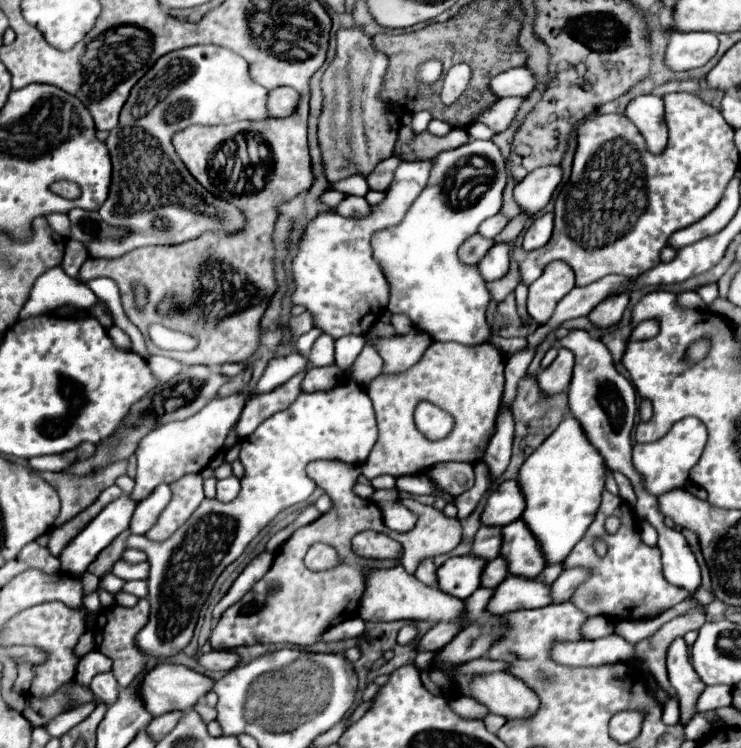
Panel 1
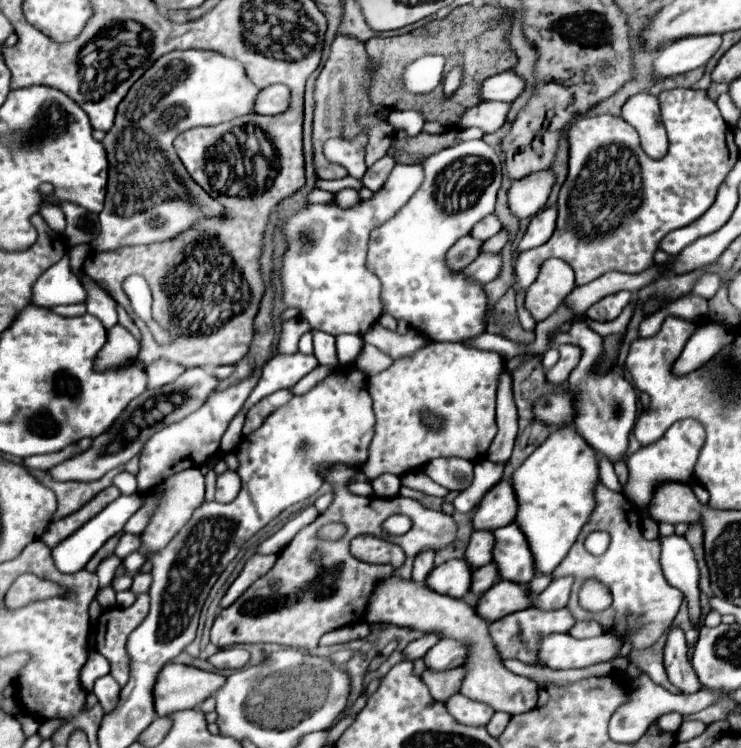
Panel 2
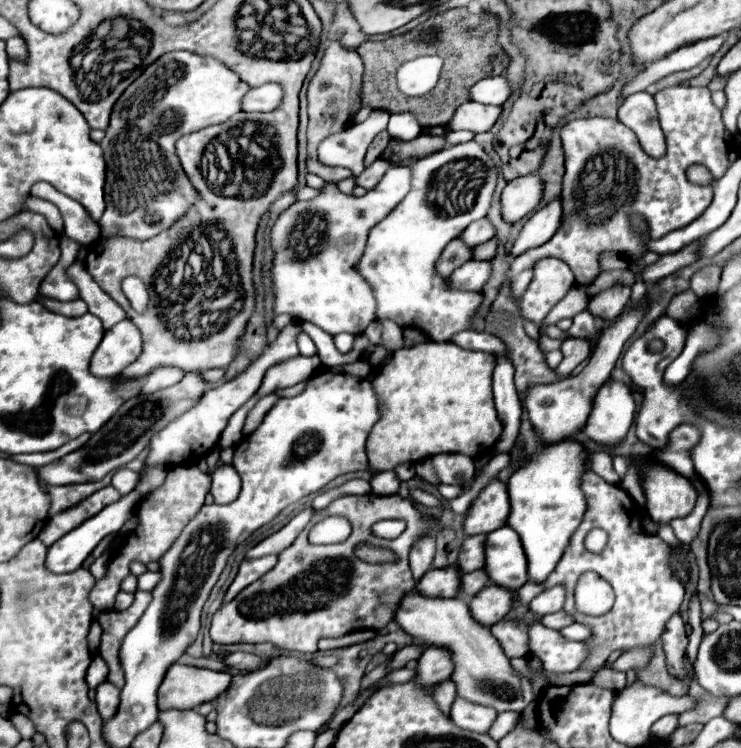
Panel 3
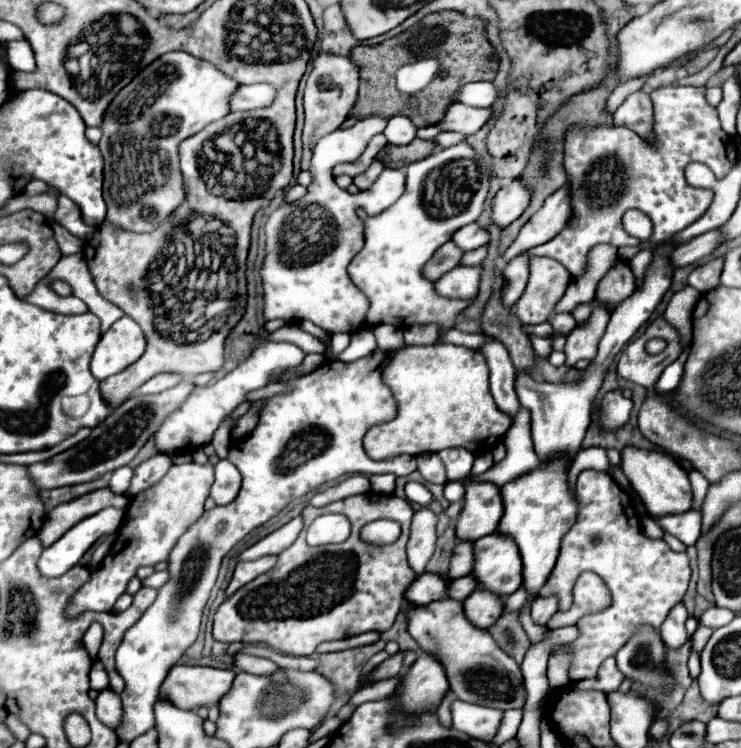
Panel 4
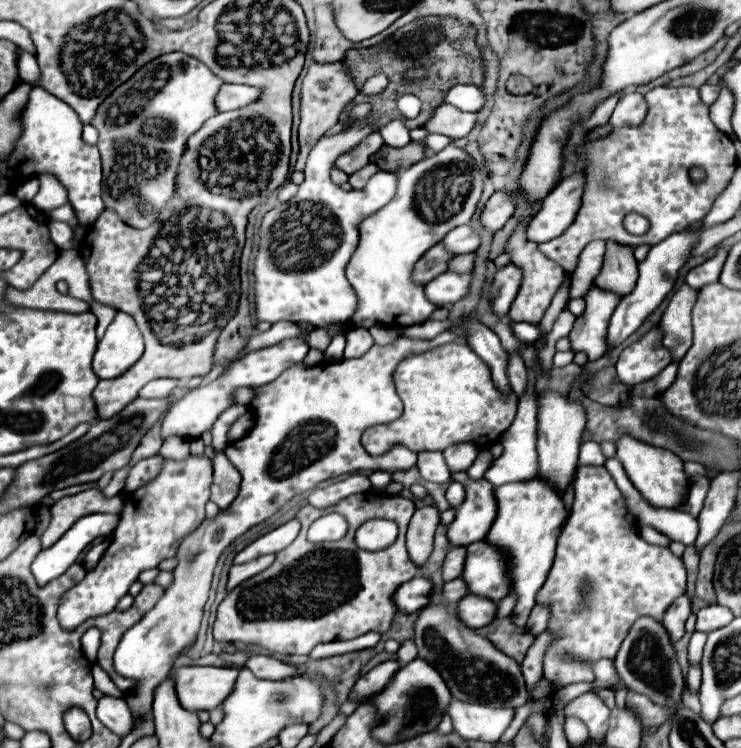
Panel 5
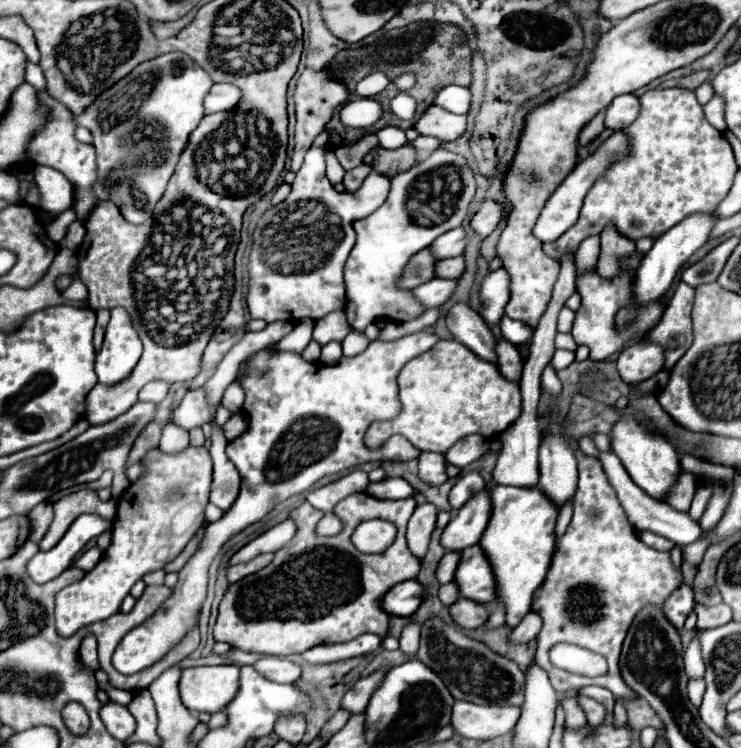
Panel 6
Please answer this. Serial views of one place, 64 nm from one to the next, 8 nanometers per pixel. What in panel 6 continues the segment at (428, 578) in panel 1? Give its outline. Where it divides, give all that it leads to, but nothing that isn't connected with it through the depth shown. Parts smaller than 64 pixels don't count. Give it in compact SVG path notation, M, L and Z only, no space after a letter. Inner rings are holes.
M420 504L408 522L408 532L406 532L408 548L420 560L428 552L430 536L436 528L436 516L438 516L438 510L434 504Z

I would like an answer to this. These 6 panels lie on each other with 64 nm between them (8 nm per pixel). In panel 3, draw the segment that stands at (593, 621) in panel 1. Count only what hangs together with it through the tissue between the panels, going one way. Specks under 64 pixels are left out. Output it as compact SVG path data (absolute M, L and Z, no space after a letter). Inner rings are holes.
M574 622L574 624L566 626L564 630L560 630L560 634L564 634L568 640L586 640L588 636L592 636L592 628Z

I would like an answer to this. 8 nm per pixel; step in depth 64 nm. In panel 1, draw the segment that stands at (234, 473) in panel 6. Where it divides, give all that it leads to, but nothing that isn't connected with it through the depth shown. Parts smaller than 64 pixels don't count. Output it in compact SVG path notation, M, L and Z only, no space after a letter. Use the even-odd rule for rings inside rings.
M230 476L226 480L218 480L216 498L220 502L232 502L238 494L240 494L240 480L236 476Z

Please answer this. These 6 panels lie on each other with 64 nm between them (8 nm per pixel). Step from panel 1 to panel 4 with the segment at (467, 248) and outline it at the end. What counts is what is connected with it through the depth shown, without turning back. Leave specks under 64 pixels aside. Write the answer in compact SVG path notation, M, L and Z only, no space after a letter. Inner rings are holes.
M446 242L436 254L434 258L424 266L424 274L426 278L430 278L432 282L436 282L440 276L444 276L446 272L450 272L452 268L456 268L462 260L462 250L456 248L456 244Z

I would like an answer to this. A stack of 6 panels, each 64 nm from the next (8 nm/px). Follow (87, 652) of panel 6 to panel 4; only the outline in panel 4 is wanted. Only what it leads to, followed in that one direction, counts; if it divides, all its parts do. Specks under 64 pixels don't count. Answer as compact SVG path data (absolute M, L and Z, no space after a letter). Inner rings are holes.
M94 622L94 624L88 628L88 632L84 634L84 646L86 646L90 658L96 658L100 644L102 644L102 626Z

